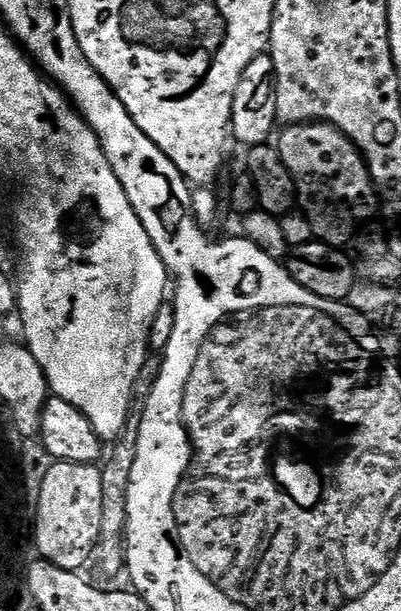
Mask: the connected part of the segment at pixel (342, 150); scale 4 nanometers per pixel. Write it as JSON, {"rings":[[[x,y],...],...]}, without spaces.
{"rings":[[[293,124],[285,127],[279,133],[280,157],[286,162],[286,170],[296,183],[296,194],[298,197],[299,211],[310,222],[312,231],[317,241],[333,246],[344,246],[351,241],[361,227],[373,219],[372,216],[378,212],[378,189],[372,183],[372,175],[368,173],[368,163],[364,156],[346,134],[342,134],[332,124]]]}

